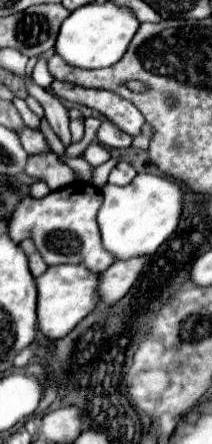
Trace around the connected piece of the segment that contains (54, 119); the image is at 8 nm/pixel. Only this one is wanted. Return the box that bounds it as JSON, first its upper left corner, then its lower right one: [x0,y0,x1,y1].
[26,79,72,147]

